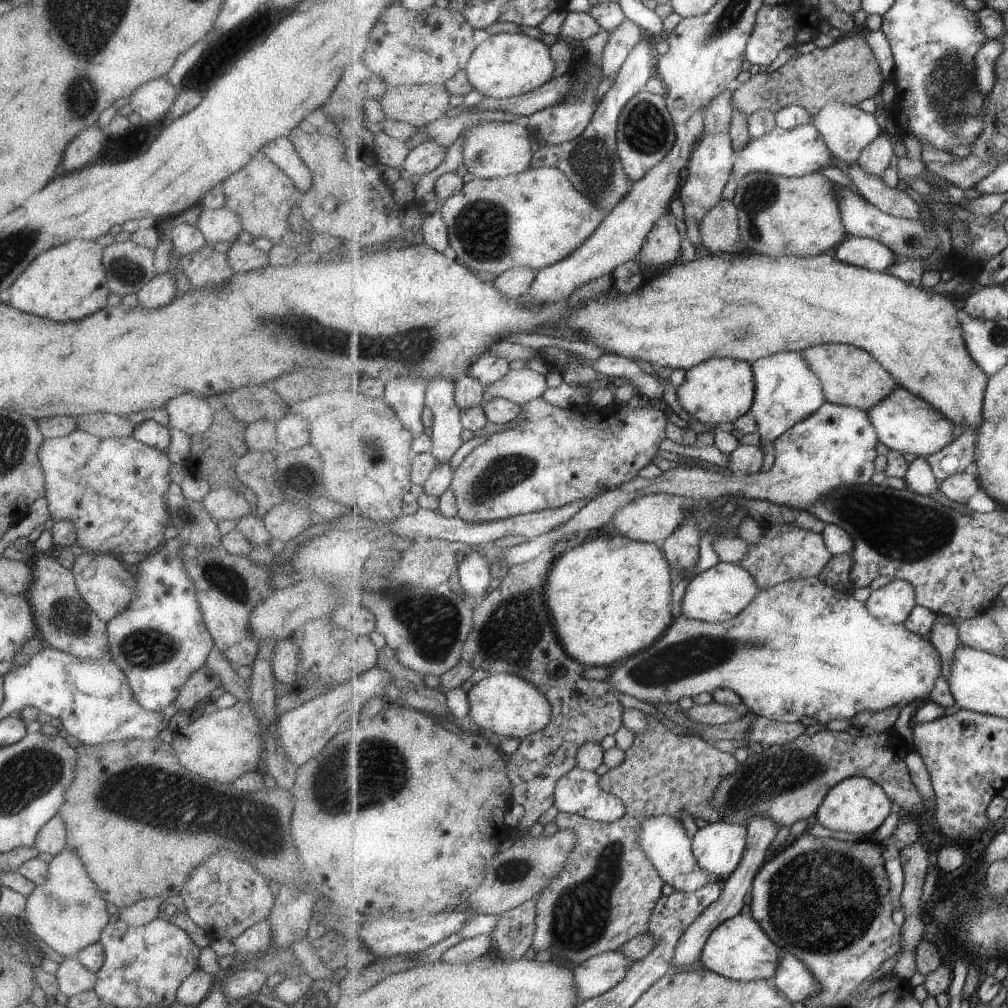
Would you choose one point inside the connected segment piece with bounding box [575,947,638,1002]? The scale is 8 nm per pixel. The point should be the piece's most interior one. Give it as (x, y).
(601, 973)

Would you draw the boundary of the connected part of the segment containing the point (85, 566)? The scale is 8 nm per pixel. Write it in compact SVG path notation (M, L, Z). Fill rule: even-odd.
M85 552L75 557L72 572L77 589L98 618L105 623L123 611L133 597L137 580L124 567L125 563L120 558L110 554Z

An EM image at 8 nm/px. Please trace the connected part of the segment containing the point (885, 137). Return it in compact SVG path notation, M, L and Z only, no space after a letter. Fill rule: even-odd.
M886 131L883 132L876 141L871 142L870 146L866 147L865 152L861 156L859 163L871 175L883 178L887 170L893 165L896 155L894 154L892 138L890 138L891 135Z

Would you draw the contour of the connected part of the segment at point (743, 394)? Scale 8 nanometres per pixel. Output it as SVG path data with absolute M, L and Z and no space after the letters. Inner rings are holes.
M714 357L687 371L684 384L675 393L682 408L700 422L717 428L717 424L736 422L753 409L757 397L757 374L751 362L730 357Z

